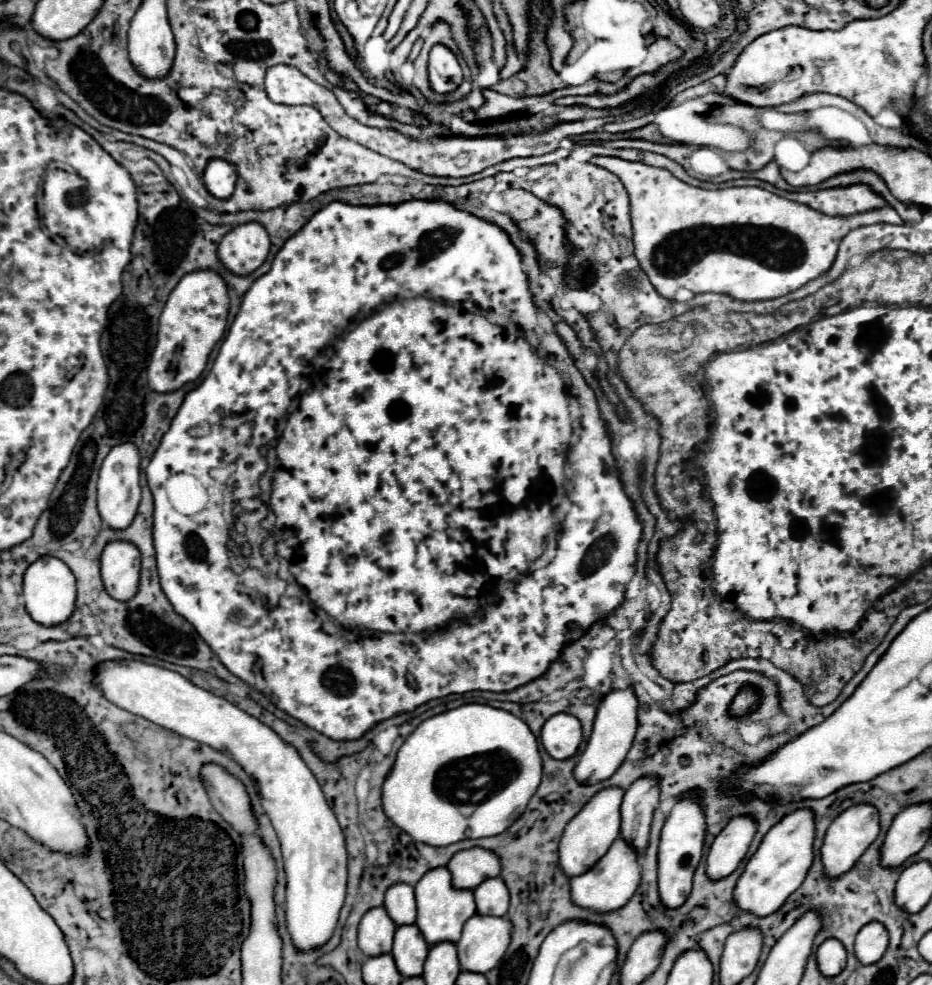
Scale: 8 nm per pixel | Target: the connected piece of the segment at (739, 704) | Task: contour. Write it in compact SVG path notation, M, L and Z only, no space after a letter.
M742 688L742 692L738 692L738 696L734 698L734 704L730 704L730 712L734 716L744 716L748 712L752 712L760 702L760 694L758 692L750 692L750 688Z

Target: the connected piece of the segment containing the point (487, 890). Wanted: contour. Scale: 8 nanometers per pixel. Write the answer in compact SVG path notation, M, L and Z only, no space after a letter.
M502 878L484 880L478 888L472 890L476 898L476 912L482 916L504 916L508 912L510 896Z

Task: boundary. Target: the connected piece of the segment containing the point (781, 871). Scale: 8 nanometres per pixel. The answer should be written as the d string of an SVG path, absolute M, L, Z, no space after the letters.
M796 810L790 816L782 818L774 828L770 828L770 832L764 836L756 854L748 860L742 876L736 882L734 902L738 910L754 916L774 914L806 878L806 872L810 870L814 858L812 844L814 816L810 816L810 810Z

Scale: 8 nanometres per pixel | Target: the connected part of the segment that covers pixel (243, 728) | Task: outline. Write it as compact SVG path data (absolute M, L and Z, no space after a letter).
M140 660L102 662L98 664L98 686L106 692L106 698L120 708L220 750L254 778L260 804L282 848L286 872L286 928L292 944L298 952L312 952L324 946L336 928L344 904L348 854L338 820L298 750L284 742L270 726L246 714L226 698L194 686L178 672L154 664Z

